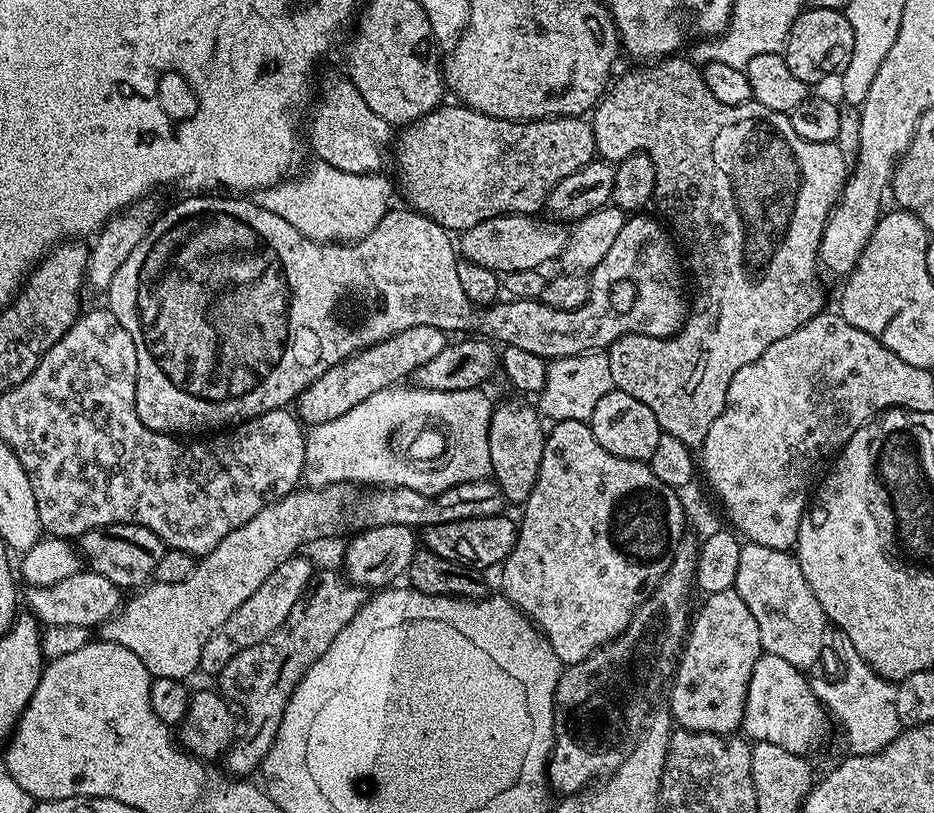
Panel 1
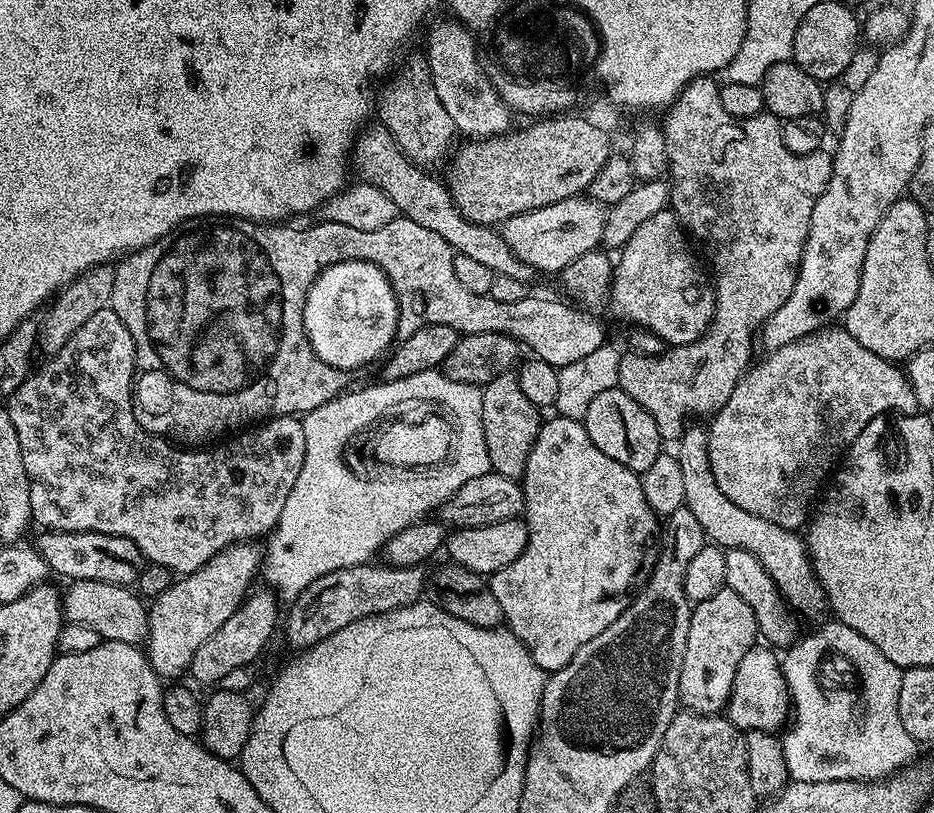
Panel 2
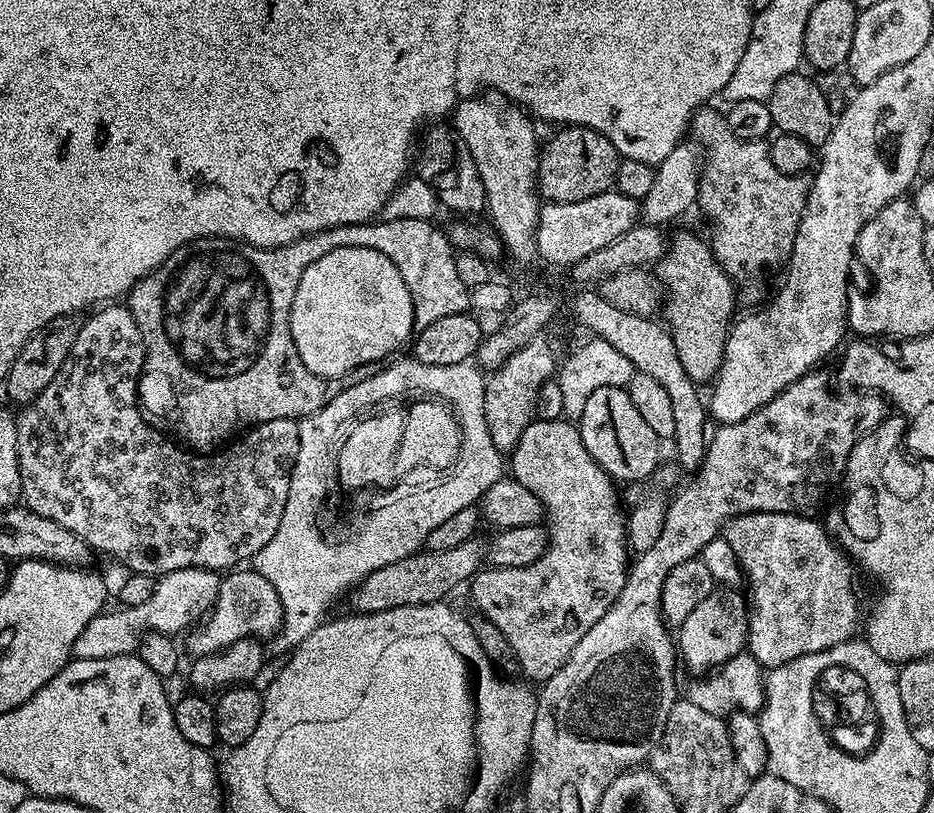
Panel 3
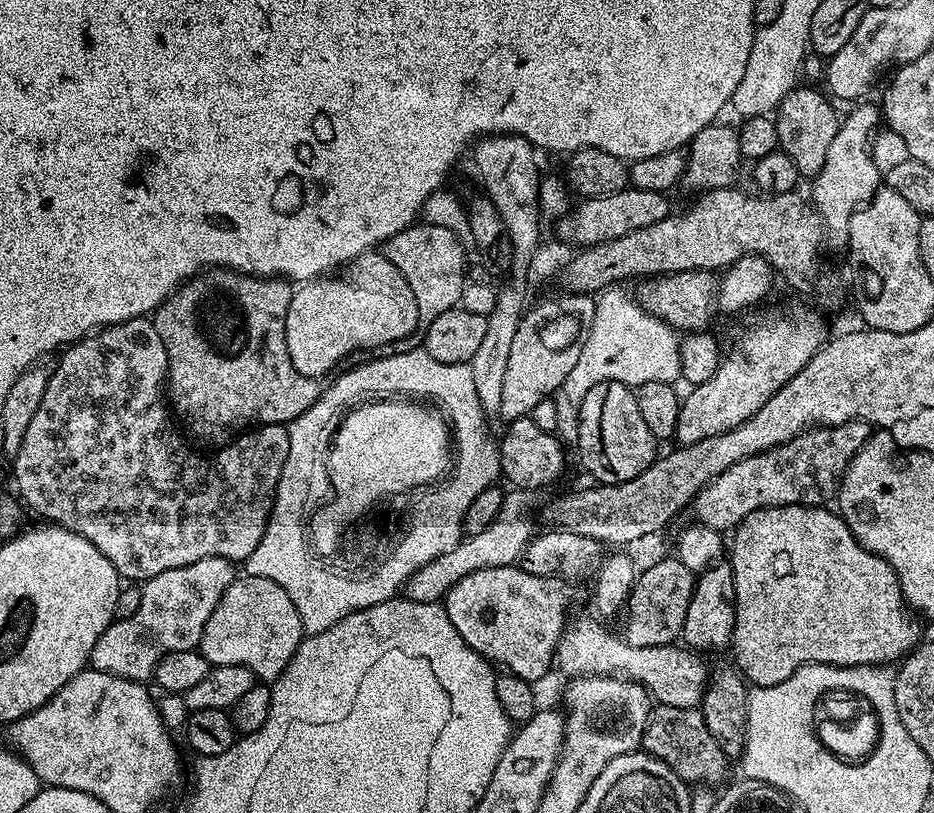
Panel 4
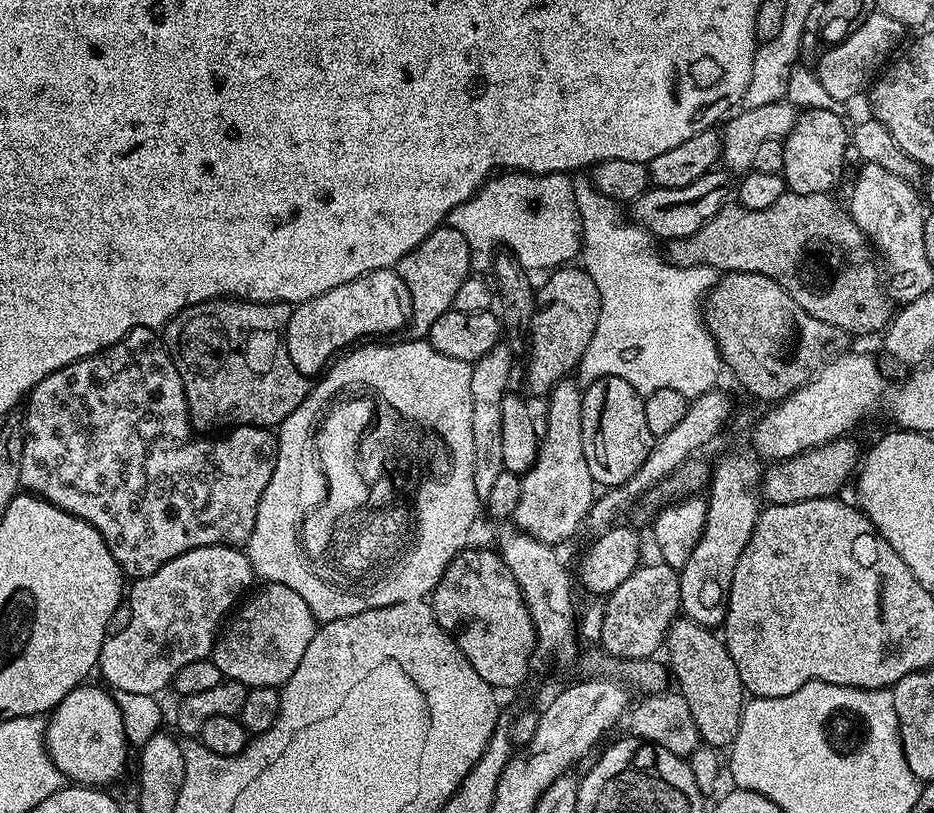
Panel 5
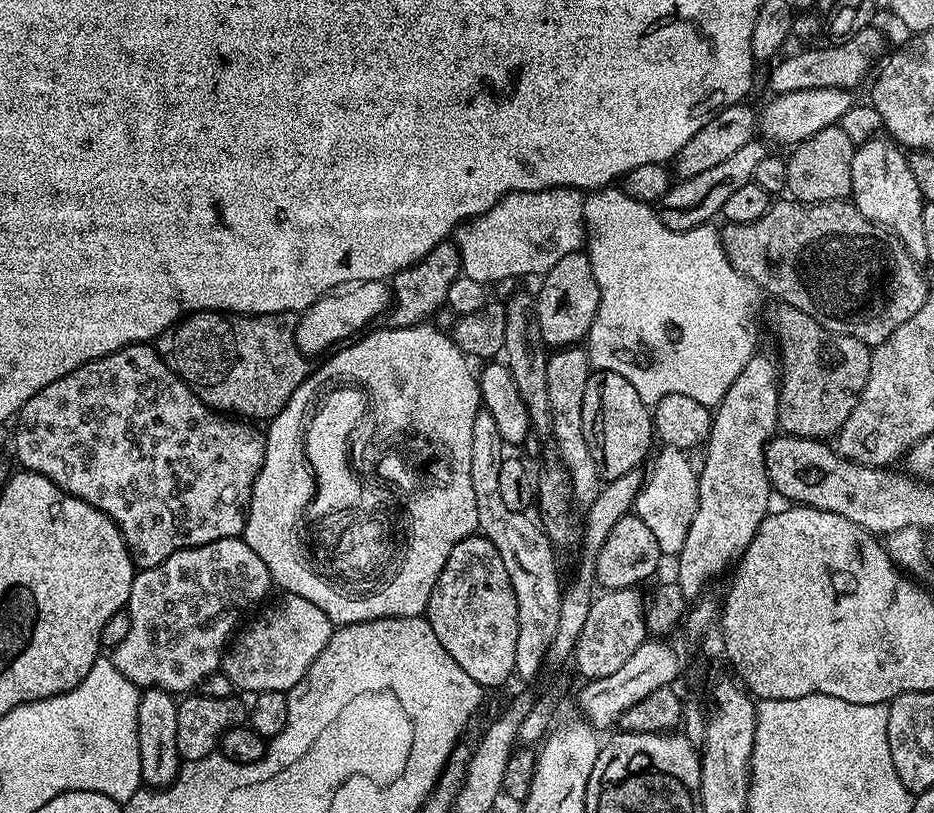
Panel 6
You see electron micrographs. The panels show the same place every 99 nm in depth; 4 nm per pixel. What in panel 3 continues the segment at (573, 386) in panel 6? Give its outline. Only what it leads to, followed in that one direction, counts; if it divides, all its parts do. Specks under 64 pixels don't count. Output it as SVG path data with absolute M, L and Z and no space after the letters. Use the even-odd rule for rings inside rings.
M476 538L467 540L466 542L462 542L462 546L454 546L454 550L421 550L412 556L402 558L398 562L392 562L390 566L384 566L382 570L376 570L372 572L360 584L357 584L355 587L353 587L350 593L350 599L352 599L352 606L350 606L351 611L353 613L374 613L378 611L390 610L392 607L422 606L423 604L447 601L449 599L448 595L450 595L451 592L459 586L459 584L467 585L469 581L471 581L472 577L475 576L477 572L481 571L482 565L486 560L486 548L483 543L480 545L478 541L479 539Z

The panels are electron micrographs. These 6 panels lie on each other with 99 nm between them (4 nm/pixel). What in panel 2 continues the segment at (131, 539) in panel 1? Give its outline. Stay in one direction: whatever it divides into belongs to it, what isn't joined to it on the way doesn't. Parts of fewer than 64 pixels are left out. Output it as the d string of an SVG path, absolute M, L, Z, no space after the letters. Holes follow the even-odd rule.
M44 530L34 541L37 554L46 562L49 573L65 576L68 582L89 580L111 584L135 585L146 563L144 555L130 538L97 532L53 532Z

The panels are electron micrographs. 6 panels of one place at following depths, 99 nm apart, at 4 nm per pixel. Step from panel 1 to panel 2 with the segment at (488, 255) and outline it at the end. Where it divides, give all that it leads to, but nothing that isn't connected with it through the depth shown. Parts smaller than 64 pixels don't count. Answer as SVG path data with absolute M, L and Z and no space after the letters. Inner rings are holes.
M581 194L566 198L562 202L554 202L550 206L542 206L533 212L512 216L504 221L502 235L506 246L514 250L516 257L537 273L559 274L576 258L581 258L582 254L601 247L607 221L605 205Z

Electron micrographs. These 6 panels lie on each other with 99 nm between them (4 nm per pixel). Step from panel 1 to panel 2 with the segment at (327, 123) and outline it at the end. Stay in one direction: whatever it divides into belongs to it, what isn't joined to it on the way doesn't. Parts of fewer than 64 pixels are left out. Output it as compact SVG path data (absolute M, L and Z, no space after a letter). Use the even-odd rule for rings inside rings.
M376 122L361 131L354 145L354 160L355 156L359 179L363 183L380 188L390 198L390 202L394 202L397 213L403 219L418 222L418 226L426 226L426 230L434 230L438 238L442 238L452 247L453 253L460 253L482 262L495 275L531 281L534 269L516 257L514 250L506 246L503 235L495 227L467 220L452 201L452 193L447 183L440 181L439 184L432 174L425 174L412 164L410 158L402 154L398 142L394 142L390 130L383 124Z

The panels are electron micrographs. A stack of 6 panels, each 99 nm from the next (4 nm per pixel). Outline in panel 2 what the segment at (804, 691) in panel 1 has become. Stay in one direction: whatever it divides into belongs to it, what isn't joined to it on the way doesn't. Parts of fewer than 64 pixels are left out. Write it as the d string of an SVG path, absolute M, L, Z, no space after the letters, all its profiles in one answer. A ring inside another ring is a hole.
M753 646L748 651L734 674L734 686L728 699L726 719L745 734L749 732L776 734L789 723L792 695L788 692L781 657L771 647L760 647Z

